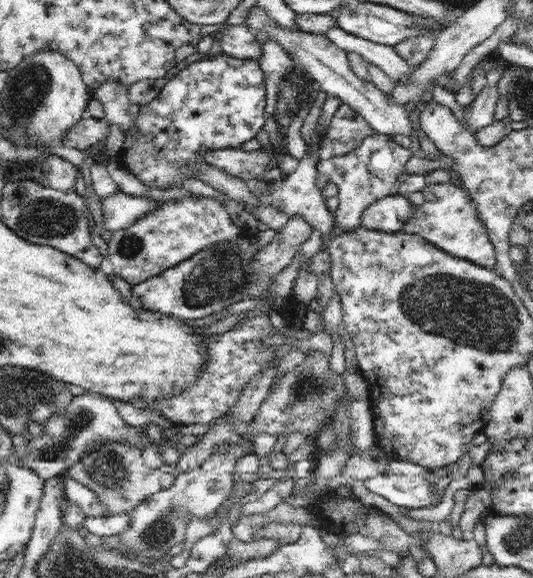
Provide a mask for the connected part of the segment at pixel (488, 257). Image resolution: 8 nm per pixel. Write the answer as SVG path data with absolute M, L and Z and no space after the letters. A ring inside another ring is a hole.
M429 183L421 189L423 203L415 205L401 230L427 240L435 248L456 258L475 262L490 270L496 267L496 249L489 230L481 219L475 198L465 185L455 183Z

